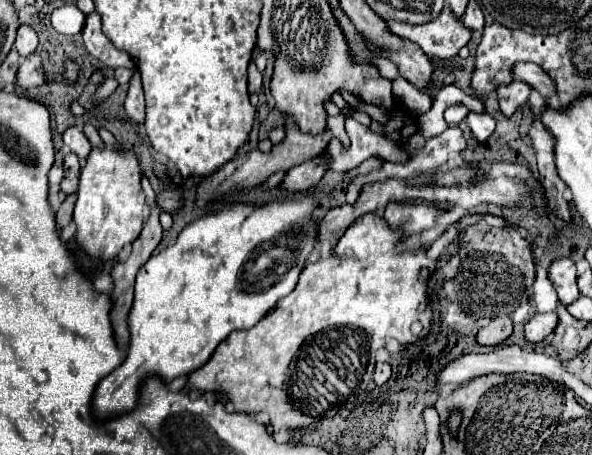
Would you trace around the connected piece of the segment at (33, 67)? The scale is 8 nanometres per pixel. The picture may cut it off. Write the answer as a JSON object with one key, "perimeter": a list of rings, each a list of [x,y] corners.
{"perimeter":[[[31,53],[31,57],[23,59],[19,73],[17,73],[17,85],[19,87],[31,89],[31,87],[39,87],[39,85],[49,83],[49,81],[53,81],[53,79],[49,79],[43,73],[43,63],[41,63],[39,53]]]}

